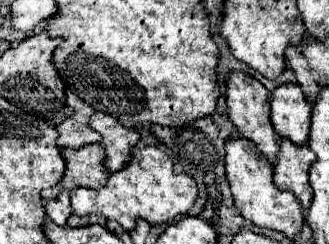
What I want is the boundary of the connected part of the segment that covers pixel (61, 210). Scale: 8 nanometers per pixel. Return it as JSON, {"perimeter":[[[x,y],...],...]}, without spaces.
{"perimeter":[[[63,191],[59,197],[47,201],[47,205],[45,205],[47,217],[49,217],[53,223],[61,225],[61,227],[67,223],[69,215],[73,213],[73,211],[71,211],[71,201],[69,201],[69,199],[71,199],[71,191]]]}

